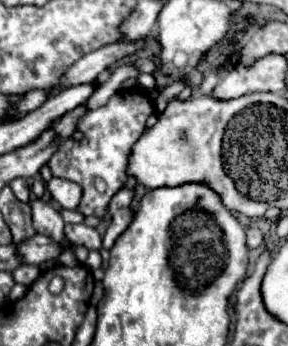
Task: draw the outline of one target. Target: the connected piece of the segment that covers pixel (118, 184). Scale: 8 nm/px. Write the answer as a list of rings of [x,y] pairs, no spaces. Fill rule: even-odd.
[[[138,86],[138,90],[136,88],[122,90],[122,92],[116,92],[108,100],[108,104],[104,104],[96,110],[84,112],[84,116],[78,120],[78,130],[82,132],[80,140],[66,138],[58,144],[58,150],[48,160],[48,168],[50,168],[52,176],[66,178],[66,180],[78,182],[82,186],[84,196],[82,196],[82,204],[80,204],[78,212],[82,212],[84,216],[104,218],[104,214],[108,212],[110,198],[120,188],[126,186],[128,158],[132,154],[134,142],[142,136],[144,124],[150,118],[150,114],[154,114],[154,104],[152,104],[152,100],[148,100],[146,90],[142,90],[140,86]],[[96,178],[106,182],[108,198],[106,198],[106,194],[100,194],[96,190],[96,186],[94,186]]]

